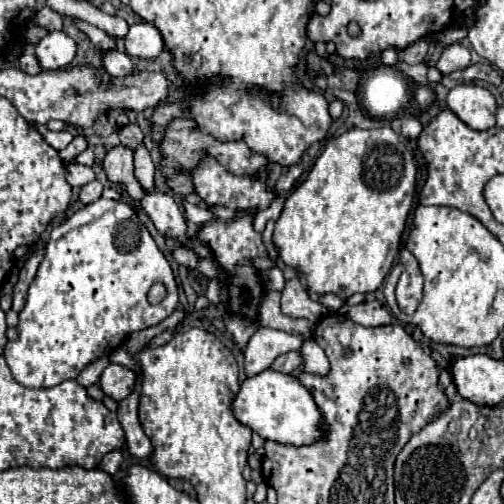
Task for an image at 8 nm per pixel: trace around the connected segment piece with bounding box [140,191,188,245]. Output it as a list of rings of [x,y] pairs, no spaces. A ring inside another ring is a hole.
[[[150,191],[140,199],[140,205],[164,237],[180,241],[184,245],[188,243],[186,217],[170,195],[160,193],[160,191]]]

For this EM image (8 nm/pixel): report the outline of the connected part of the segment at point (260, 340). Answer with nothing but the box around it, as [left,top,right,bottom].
[244,327,304,377]

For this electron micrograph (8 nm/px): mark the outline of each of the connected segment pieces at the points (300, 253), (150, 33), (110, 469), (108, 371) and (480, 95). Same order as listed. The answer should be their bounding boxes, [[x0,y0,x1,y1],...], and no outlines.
[[272,127,416,299],[124,23,164,59],[100,449,122,475],[100,363,136,401],[448,83,496,131]]

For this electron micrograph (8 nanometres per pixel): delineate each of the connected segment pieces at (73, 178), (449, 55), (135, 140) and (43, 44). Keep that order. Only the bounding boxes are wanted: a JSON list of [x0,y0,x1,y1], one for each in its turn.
[[66,163,94,187],[436,43,470,73],[118,123,144,149],[36,31,76,71]]

